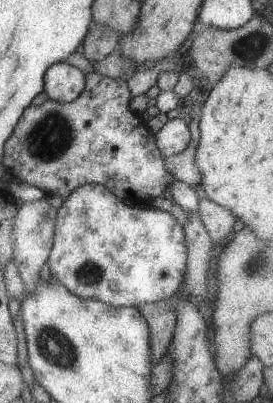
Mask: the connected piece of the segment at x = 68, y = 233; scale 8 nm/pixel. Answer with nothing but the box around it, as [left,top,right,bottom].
[47,184,187,307]

